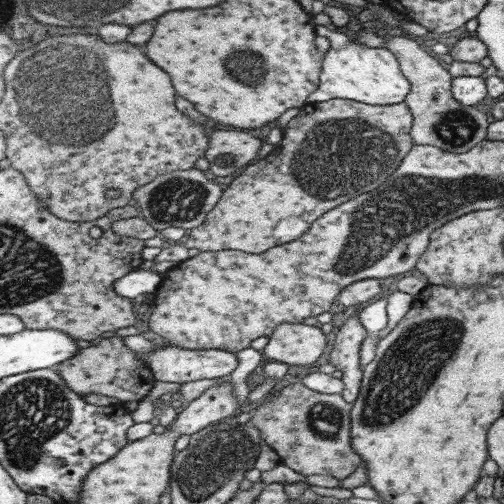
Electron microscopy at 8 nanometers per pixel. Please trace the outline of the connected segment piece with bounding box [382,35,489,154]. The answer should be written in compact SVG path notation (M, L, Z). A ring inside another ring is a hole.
M382 36L386 39L386 48L400 63L400 70L410 82L410 93L404 102L413 116L411 138L413 145L436 146L451 154L463 154L474 149L476 144L486 139L489 123L484 112L475 106L464 106L452 96L451 82L453 76L437 60L422 50L413 37Z

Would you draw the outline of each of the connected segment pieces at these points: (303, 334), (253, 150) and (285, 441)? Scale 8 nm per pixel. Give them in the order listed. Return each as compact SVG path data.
M304 323L280 324L262 350L268 358L296 366L308 366L320 360L326 350L322 329Z
M220 130L211 138L211 148L207 153L207 160L210 160L211 175L214 176L232 176L232 174L240 174L246 166L250 166L250 162L254 164L261 162L260 150L264 148L266 140L260 140L252 134L248 134L246 130Z
M304 382L302 383L292 383L288 386L284 386L278 395L274 395L272 399L267 404L258 407L253 414L250 423L254 424L256 427L262 429L262 434L264 435L264 440L268 445L275 448L277 453L282 457L283 463L292 469L304 474L306 476L311 474L319 474L326 476L334 476L336 480L344 480L348 478L360 464L360 458L356 458L356 452L352 448L351 442L351 409L353 408L352 403L348 403L341 394L322 394L321 392L316 392L312 388L308 388Z

